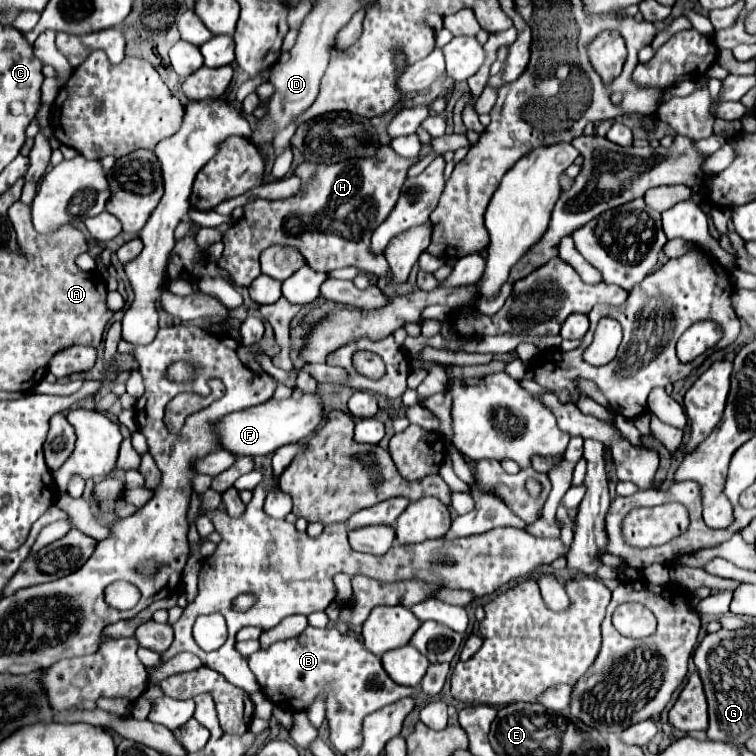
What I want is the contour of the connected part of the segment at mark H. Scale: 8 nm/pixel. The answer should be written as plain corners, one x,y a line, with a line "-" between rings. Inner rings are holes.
450,134
450,136
432,138
430,144
422,144
420,154
414,156
414,158
402,158
390,146
380,146
376,150
376,156
380,156
380,158
376,158
376,156
372,156
372,158
352,158
352,160
344,160
344,162
336,162
336,164
302,162
294,170
294,176
298,176
302,180
298,194
294,194
294,198
284,198
284,200
254,200
254,202
248,202
244,206
244,216
238,222
234,222
230,226
230,230
222,236
224,252
218,260
218,264
222,266
222,270
226,270
234,278
236,286
250,286
252,280
260,276
260,262
258,262
260,252
266,250
272,244
288,244
288,246
298,248
300,254
306,258
308,266
314,268
316,272
328,274
336,268
358,266
360,270
368,270
368,272
374,272
376,276
384,278
390,268
388,268
386,258
378,258
378,254
370,254
370,236
392,212
392,208
394,208
394,204
400,196
400,188
406,180
406,172
416,162
420,162
424,156
428,156
430,152
444,154
446,150
458,150
462,146
466,146
466,148
470,146
466,134

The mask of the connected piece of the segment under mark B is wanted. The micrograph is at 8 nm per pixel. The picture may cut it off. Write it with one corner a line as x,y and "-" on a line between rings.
308,626
302,638
282,640
268,650
258,650
254,658
248,658
248,664
266,698
284,710
308,710
320,696
326,704
330,742
340,754
362,746
362,718
366,714
416,692
392,682
376,654
370,654
358,638
340,634
336,628

